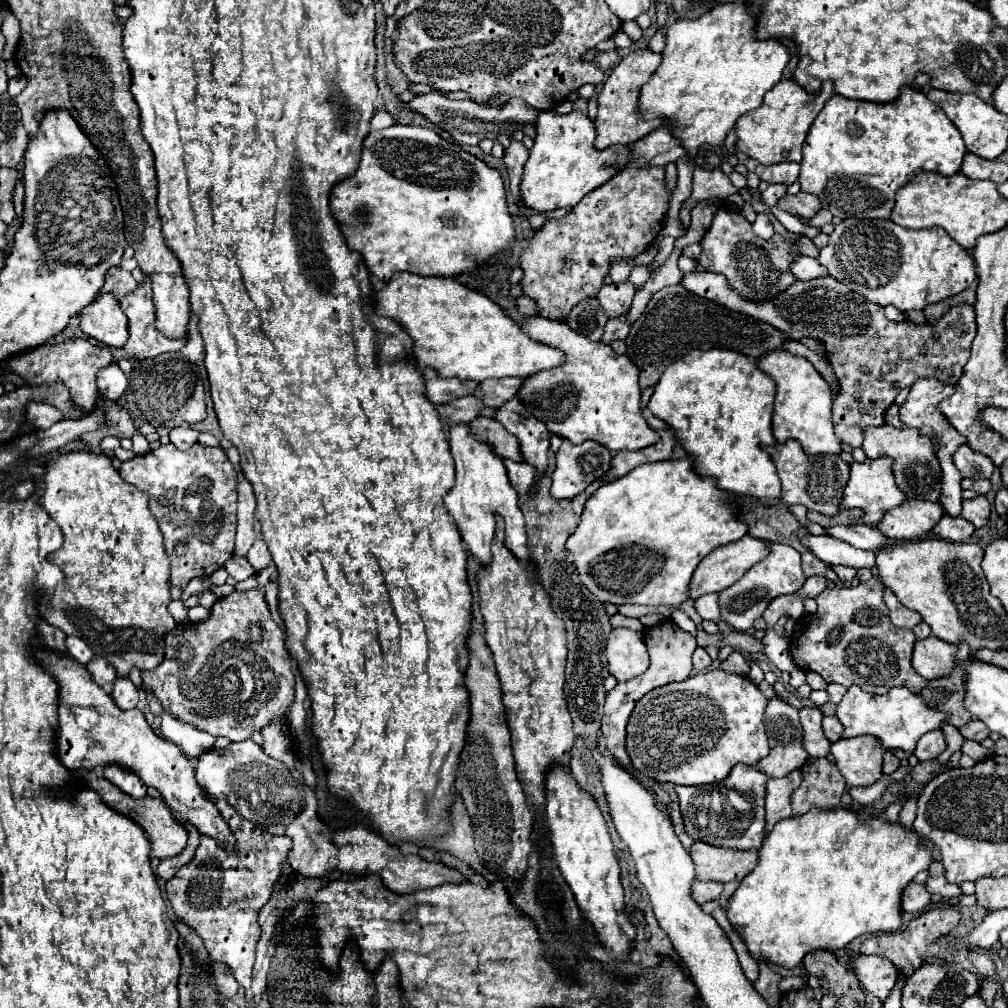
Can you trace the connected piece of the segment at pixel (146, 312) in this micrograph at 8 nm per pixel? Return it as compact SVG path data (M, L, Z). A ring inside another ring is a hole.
M145 276L145 280L121 300L121 310L129 318L129 340L123 346L129 358L143 360L163 352L177 352L189 340L189 334L183 338L167 338L155 328L155 306L151 296L151 280Z

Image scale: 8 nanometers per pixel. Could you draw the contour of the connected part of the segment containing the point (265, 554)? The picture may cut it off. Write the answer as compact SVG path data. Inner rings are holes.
M257 538L255 544L249 548L249 552L247 552L245 558L249 560L249 564L251 564L255 570L261 570L261 568L269 566L269 564L271 564L271 554L269 554L269 550L267 550L265 540L263 540L263 538Z

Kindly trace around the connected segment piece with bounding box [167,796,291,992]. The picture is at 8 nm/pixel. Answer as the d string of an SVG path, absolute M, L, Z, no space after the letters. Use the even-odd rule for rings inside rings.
M209 796L209 800L219 808L221 816L237 838L235 852L229 854L213 838L201 836L205 842L199 842L193 860L179 868L171 880L167 880L167 900L175 916L195 928L203 938L211 962L227 964L235 980L249 992L253 980L255 946L261 936L257 914L269 902L273 886L279 880L283 860L287 860L291 850L291 838L273 836L251 824L227 804L225 796Z

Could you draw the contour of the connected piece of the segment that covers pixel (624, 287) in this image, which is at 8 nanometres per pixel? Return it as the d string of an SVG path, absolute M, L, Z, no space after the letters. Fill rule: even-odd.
M631 282L605 284L599 290L597 300L599 300L603 312L607 312L607 318L619 318L619 316L625 316L629 312L635 292L637 290L635 290L635 286Z

